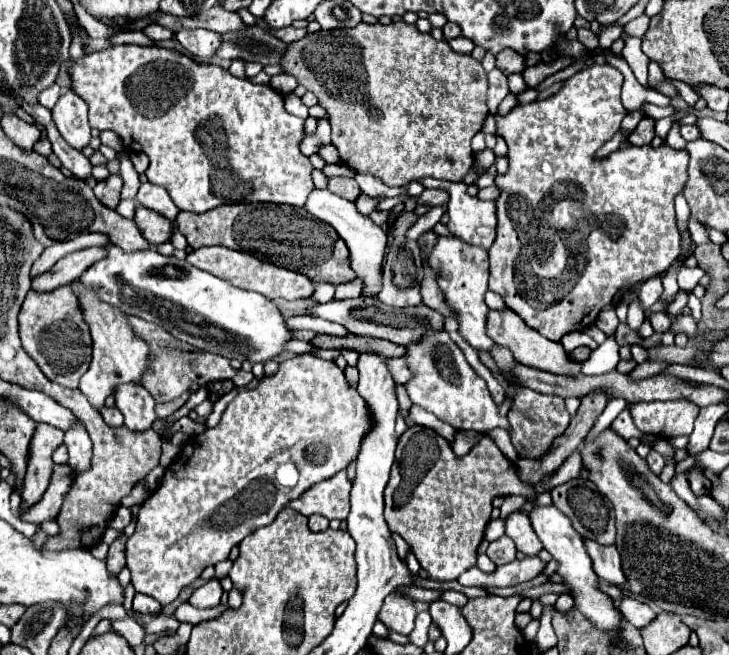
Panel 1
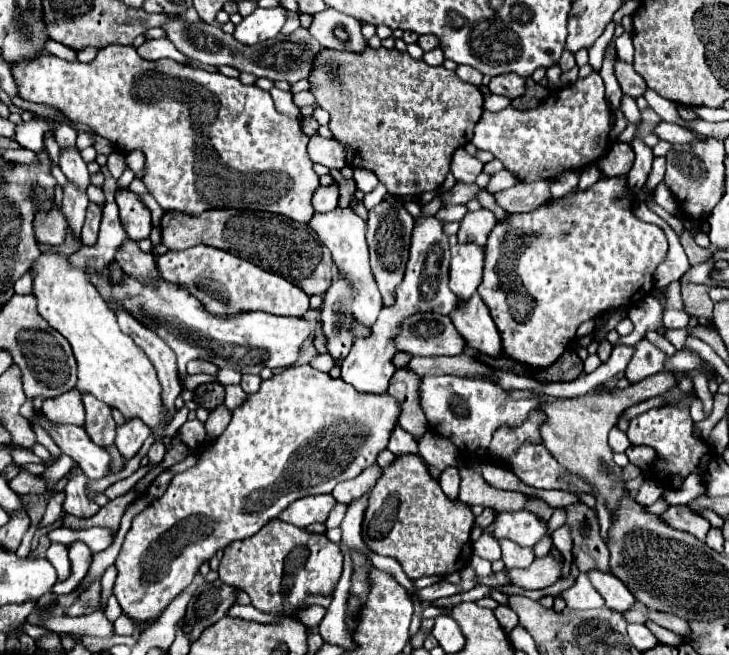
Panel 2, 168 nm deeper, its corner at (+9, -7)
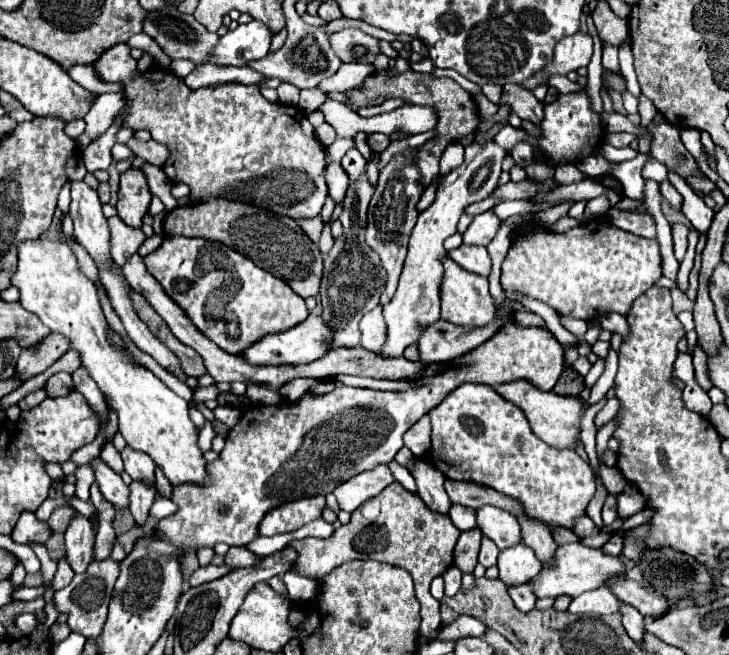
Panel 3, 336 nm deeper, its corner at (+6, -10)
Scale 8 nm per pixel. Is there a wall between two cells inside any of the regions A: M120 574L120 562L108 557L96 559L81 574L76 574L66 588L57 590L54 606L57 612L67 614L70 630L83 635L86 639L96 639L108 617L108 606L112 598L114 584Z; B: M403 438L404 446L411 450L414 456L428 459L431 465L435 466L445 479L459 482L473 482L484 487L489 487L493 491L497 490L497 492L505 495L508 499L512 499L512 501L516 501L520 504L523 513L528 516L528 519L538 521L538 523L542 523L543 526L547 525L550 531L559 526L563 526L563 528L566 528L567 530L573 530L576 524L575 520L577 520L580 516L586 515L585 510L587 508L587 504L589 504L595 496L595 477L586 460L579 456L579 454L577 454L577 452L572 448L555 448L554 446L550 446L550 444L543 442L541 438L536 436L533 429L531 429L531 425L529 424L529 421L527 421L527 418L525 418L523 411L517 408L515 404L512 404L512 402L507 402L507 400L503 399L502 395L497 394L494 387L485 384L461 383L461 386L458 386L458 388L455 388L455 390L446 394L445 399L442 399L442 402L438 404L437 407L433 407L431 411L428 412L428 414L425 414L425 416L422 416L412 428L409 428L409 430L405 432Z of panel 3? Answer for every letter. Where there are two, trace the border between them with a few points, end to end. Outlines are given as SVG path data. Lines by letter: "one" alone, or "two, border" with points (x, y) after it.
A: one
B: two, border (428, 414), (431, 433), (430, 447), (425, 457)

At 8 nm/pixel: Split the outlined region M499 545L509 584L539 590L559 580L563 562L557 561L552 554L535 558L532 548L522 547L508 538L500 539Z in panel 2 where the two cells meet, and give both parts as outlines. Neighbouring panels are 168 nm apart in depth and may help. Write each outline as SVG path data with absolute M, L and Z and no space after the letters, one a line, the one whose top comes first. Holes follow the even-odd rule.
M508 538L499 540L501 547L501 562L506 570L525 569L533 563L535 556L532 548L522 547Z
M548 554L546 557L535 558L525 569L506 570L506 577L511 585L539 590L554 585L559 580L562 566L562 561L557 561L552 554Z

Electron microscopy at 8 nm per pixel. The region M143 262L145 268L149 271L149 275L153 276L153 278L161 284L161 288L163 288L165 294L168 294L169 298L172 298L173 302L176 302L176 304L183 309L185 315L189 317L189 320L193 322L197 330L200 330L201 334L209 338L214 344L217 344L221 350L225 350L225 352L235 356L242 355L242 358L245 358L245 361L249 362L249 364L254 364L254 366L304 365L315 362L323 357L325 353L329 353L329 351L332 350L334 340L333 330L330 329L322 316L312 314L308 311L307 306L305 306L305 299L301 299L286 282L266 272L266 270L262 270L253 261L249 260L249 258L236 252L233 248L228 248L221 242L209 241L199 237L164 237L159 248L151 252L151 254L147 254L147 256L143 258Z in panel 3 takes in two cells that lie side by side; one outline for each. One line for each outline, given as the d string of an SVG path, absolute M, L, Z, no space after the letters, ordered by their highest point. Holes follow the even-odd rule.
M164 237L159 248L157 248L157 250L154 252L151 252L151 254L147 254L147 256L143 258L143 262L145 264L145 268L147 268L149 271L149 275L153 276L153 278L155 278L155 280L161 284L161 288L163 288L165 294L168 294L169 298L172 298L173 302L176 302L176 304L183 309L185 315L189 317L189 320L193 322L193 325L196 326L197 330L200 330L201 334L205 335L206 338L209 338L211 342L217 344L221 350L225 350L225 352L228 352L231 355L242 355L245 353L247 348L253 345L254 342L258 342L266 335L279 334L279 332L293 329L294 326L297 326L297 324L303 322L307 318L307 315L310 314L307 306L305 306L305 299L301 299L301 297L298 296L286 282L283 282L283 280L280 278L266 272L266 270L262 270L253 261L249 260L249 258L246 258L246 256L243 256L243 254L236 252L233 250L233 248L228 248L221 242L209 241L205 238L199 237Z
M310 313L307 318L294 326L293 329L266 335L245 350L242 358L254 366L304 365L315 362L325 353L332 350L333 330L322 316Z

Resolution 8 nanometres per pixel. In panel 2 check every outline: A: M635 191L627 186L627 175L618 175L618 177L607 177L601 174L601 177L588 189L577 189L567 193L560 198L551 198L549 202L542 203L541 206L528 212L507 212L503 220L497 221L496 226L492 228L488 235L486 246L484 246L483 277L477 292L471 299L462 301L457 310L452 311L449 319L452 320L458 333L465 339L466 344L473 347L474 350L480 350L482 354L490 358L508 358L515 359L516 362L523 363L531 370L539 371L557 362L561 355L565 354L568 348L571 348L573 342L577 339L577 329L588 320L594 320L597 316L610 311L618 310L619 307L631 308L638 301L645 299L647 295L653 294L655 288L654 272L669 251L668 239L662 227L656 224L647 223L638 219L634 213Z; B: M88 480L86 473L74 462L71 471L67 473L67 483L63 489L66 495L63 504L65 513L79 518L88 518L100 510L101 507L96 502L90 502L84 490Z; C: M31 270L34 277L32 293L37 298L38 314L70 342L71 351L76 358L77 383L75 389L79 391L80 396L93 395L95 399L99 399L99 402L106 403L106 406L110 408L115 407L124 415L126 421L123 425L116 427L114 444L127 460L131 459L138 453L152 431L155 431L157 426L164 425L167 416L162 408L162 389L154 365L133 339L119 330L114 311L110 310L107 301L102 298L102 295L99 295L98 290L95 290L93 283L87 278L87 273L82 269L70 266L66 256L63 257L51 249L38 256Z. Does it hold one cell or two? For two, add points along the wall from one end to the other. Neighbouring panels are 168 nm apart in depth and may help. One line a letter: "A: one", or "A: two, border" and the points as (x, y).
A: two, border (477, 292), (501, 336), (501, 346), (505, 355)
B: one
C: two, border (126, 419), (138, 417), (153, 430)

